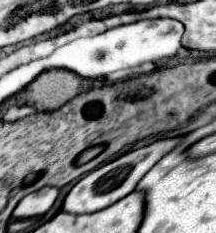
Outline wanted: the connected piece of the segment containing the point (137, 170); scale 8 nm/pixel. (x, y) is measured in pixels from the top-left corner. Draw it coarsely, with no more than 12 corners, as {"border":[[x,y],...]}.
{"border":[[157,142],[83,176],[63,210],[91,214],[131,194],[157,164]]}

